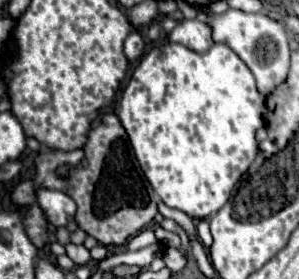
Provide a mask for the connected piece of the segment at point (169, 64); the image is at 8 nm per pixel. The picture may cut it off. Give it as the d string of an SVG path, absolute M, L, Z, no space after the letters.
M163 44L153 48L149 54L145 54L139 62L139 66L135 68L127 88L123 90L121 102L119 102L119 120L129 136L129 142L133 146L133 152L137 156L137 162L145 174L145 178L149 180L149 184L153 186L153 190L159 194L159 198L169 206L169 208L177 208L181 212L185 212L187 216L191 216L193 220L205 220L207 216L217 214L217 210L221 210L225 206L225 202L229 200L229 194L233 190L233 186L237 184L237 180L247 172L247 168L251 166L251 162L255 160L257 152L259 152L259 144L255 140L255 132L265 124L265 114L267 114L267 106L265 106L265 96L257 90L255 86L255 78L251 74L251 70L247 68L247 64L225 44L213 44L207 52L199 54L189 50L187 46L181 44Z

